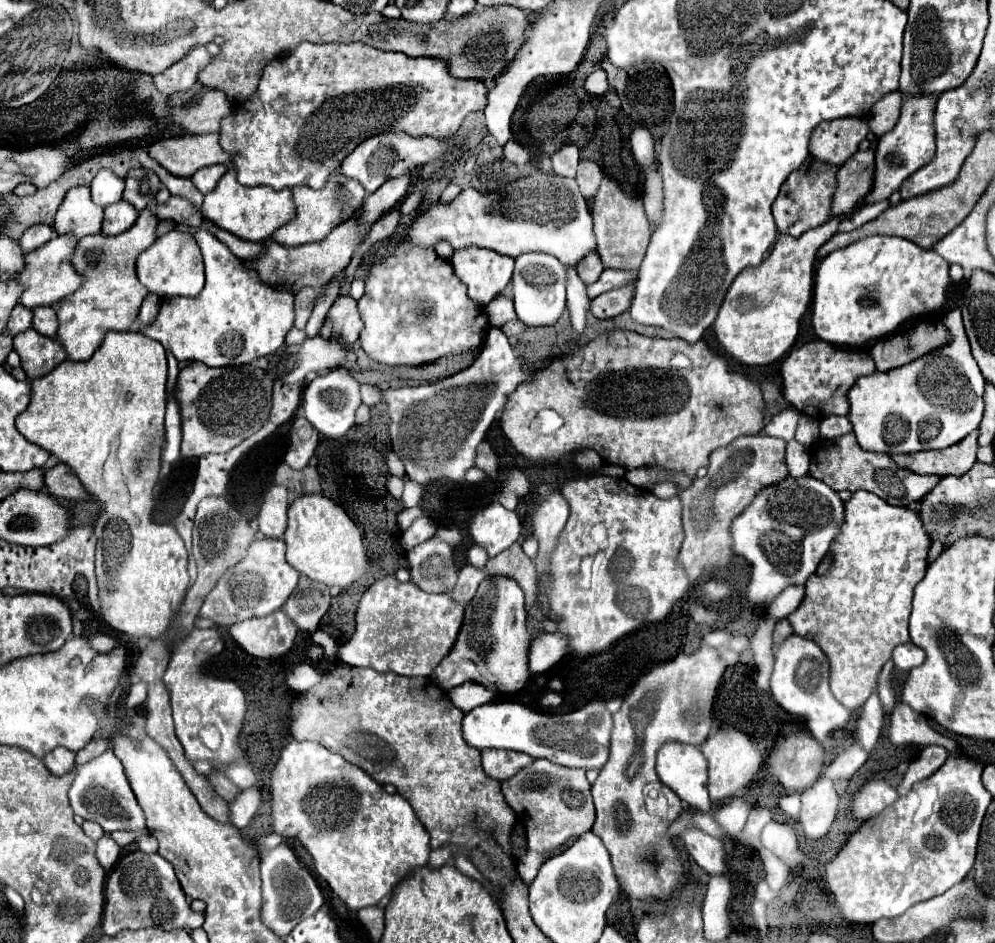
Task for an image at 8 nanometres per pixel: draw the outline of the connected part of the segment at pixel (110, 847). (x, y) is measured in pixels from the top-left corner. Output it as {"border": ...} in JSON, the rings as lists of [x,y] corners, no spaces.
{"border":[[[102,836],[96,844],[96,858],[100,860],[100,864],[106,870],[110,870],[116,864],[118,856],[120,856],[120,846],[110,836]]]}

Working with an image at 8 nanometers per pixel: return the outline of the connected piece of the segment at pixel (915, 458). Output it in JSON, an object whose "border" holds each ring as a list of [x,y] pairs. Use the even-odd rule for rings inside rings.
{"border":[[[978,430],[966,436],[962,442],[948,446],[946,450],[918,452],[918,454],[892,454],[890,458],[900,466],[916,474],[938,474],[938,476],[962,476],[976,462]]]}

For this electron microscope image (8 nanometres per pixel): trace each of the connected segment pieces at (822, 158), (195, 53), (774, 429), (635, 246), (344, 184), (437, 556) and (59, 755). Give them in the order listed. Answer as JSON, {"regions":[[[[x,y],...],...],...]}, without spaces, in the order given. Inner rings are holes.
{"regions":[[[[838,118],[822,122],[810,136],[810,156],[818,162],[842,166],[868,134],[868,122],[862,118]]],[[[196,46],[190,50],[190,54],[182,62],[176,62],[168,70],[156,74],[154,84],[160,92],[164,92],[168,96],[188,92],[196,84],[198,72],[204,70],[210,60],[212,60],[212,56],[208,54],[206,46]]],[[[784,410],[776,416],[770,418],[770,422],[764,426],[764,432],[768,436],[781,438],[786,442],[792,440],[796,432],[796,424],[798,424],[798,410]]],[[[604,178],[592,200],[592,218],[594,218],[594,236],[598,242],[598,254],[602,258],[604,268],[636,272],[646,254],[652,234],[642,200],[626,196],[614,180]]],[[[334,172],[328,178],[328,182],[324,184],[324,188],[320,188],[320,190],[312,190],[308,186],[296,186],[296,188],[292,188],[292,198],[296,204],[296,218],[290,220],[286,226],[278,228],[272,234],[272,240],[276,240],[282,246],[300,246],[300,244],[308,244],[308,242],[320,242],[338,224],[352,218],[360,210],[364,196],[366,196],[366,190],[360,186],[360,182],[350,180],[340,172]]],[[[430,538],[408,552],[412,582],[424,592],[442,594],[456,584],[458,568],[454,566],[452,546],[440,538]]],[[[54,748],[52,752],[48,752],[44,756],[44,764],[54,776],[64,776],[64,774],[72,772],[76,766],[74,752],[70,752],[66,748]]]]}

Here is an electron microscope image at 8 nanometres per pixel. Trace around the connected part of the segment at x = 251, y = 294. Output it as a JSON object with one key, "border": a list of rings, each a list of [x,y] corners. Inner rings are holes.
{"border":[[[208,230],[194,234],[206,264],[206,286],[194,298],[164,298],[154,324],[138,332],[158,340],[178,362],[204,362],[208,366],[242,366],[260,356],[274,354],[294,326],[294,296],[260,282],[254,270],[242,268],[238,258]]]}

